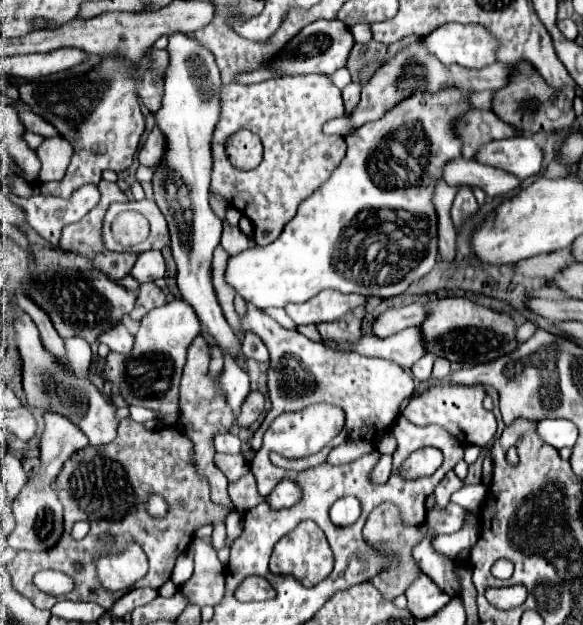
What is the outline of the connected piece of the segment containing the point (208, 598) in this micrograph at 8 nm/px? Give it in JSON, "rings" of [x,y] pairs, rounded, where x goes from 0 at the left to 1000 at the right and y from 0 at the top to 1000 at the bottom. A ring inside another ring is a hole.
{"rings":[[[333,862],[329,872],[336,888],[333,920],[309,939],[322,965],[353,971],[353,968],[374,968],[384,958],[388,942],[388,910],[370,891],[370,882],[360,875],[360,869],[350,869],[346,862]]]}

